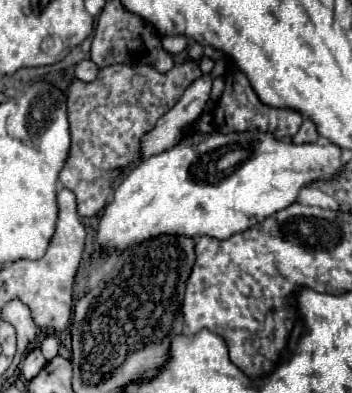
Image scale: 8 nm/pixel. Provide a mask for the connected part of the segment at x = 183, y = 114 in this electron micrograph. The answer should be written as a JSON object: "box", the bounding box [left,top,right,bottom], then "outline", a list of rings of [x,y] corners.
{"box":[142,74,210,158],"outline":[[[210,74],[200,76],[186,88],[176,106],[158,120],[158,126],[150,134],[146,134],[146,138],[142,138],[142,158],[150,158],[154,154],[170,150],[180,142],[182,130],[196,122],[202,114],[202,108],[210,98],[210,88]]]}

